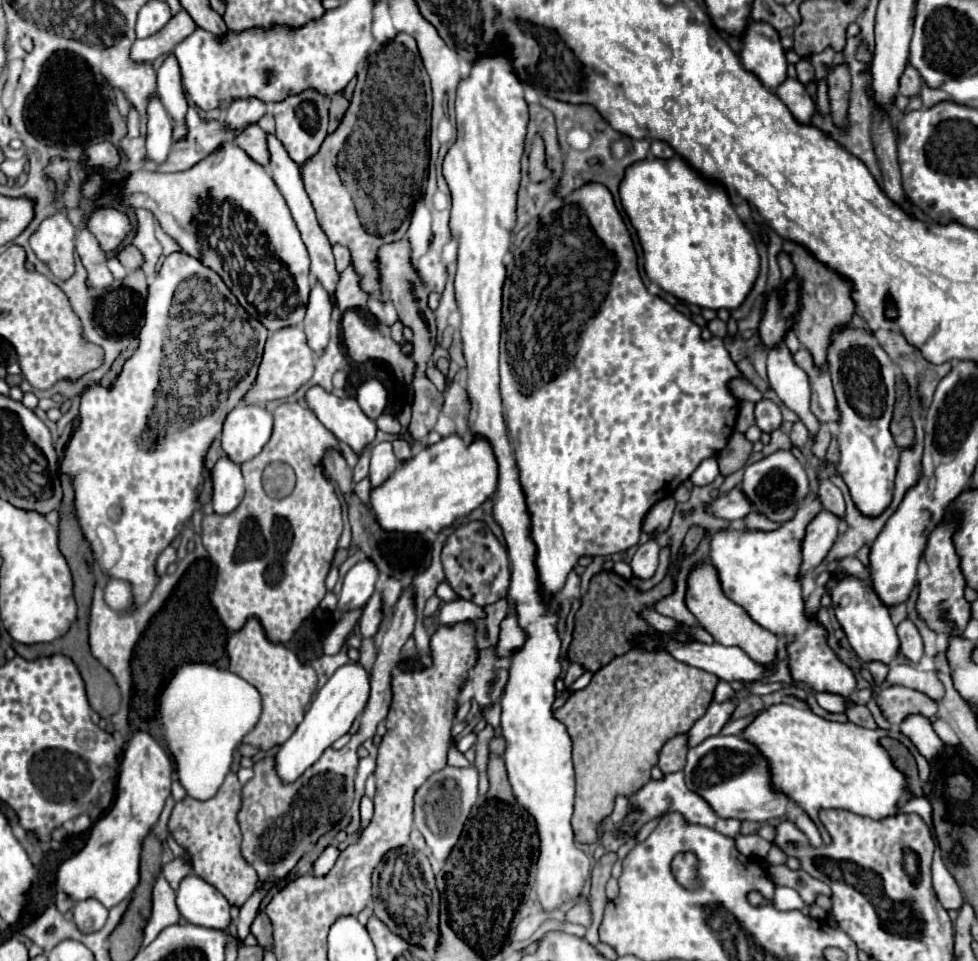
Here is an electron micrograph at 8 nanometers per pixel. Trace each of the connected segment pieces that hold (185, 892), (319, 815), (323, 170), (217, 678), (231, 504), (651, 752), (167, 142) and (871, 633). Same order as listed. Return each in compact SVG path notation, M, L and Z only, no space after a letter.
M188 874L176 892L180 914L190 922L206 928L226 930L230 924L228 900L204 878Z
M372 670L372 694L364 714L360 716L360 730L342 750L328 748L322 758L310 766L294 784L284 786L274 772L274 760L266 758L254 764L254 778L242 788L242 806L238 824L242 830L242 856L258 874L258 888L266 882L278 882L298 864L298 860L314 848L318 838L334 828L352 806L354 774L358 768L358 748L376 736L376 726L390 712L392 680L380 680L380 670Z
M362 84L356 86L354 94L352 94L352 100L350 100L350 108L346 110L340 126L328 134L320 146L320 150L308 158L302 168L300 168L300 174L302 174L302 180L304 180L304 186L306 186L306 192L314 204L314 210L316 210L316 218L318 218L318 224L320 228L324 230L324 234L328 236L330 244L344 244L348 246L348 250L352 252L352 264L356 268L356 272L360 274L362 282L360 286L366 290L366 292L374 292L380 296L380 290L376 290L376 250L378 246L382 246L384 242L392 242L396 238L400 238L396 232L388 234L388 236L374 236L374 234L368 234L364 230L364 226L360 224L358 220L358 214L354 210L354 202L352 202L352 196L350 192L342 186L342 180L336 172L336 154L344 148L344 142L346 138L356 130L358 126L358 112L360 112L360 104L362 104Z
M186 662L174 670L158 698L158 720L188 796L208 800L216 794L230 772L234 750L258 724L260 714L260 692L238 674L204 662Z
M222 456L212 468L212 510L216 514L232 512L244 498L244 480L240 466L228 456Z
M634 648L600 668L592 682L556 710L572 734L576 770L576 804L572 826L578 842L596 842L596 826L610 816L618 794L632 796L650 780L660 746L672 734L688 732L704 716L718 678L706 670L674 660L666 652Z
M158 98L148 104L148 134L146 134L146 154L152 164L162 164L168 160L174 144L174 126L168 112Z
M830 576L830 580L826 582L826 592L832 596L832 608L834 608L836 620L842 626L854 652L866 662L880 660L888 664L898 654L900 640L896 636L896 626L890 620L890 612L886 604L876 596L872 584L858 580L854 576L848 576L848 578Z

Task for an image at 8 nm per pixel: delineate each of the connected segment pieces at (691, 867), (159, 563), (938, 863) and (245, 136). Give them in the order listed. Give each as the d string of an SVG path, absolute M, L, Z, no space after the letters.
M678 854L672 862L672 872L682 886L696 886L696 858L692 854Z
M168 546L168 548L158 556L158 560L156 560L156 572L158 572L158 574L164 574L166 568L168 568L172 562L176 562L176 550L174 550L172 546Z
M936 852L934 860L932 860L932 884L934 884L934 890L936 890L936 896L938 896L940 904L946 910L958 910L962 906L960 886L956 884L952 874L948 872L940 852Z
M248 124L244 130L238 132L234 140L242 150L246 150L256 162L268 164L268 148L266 148L266 138L264 130L256 124Z

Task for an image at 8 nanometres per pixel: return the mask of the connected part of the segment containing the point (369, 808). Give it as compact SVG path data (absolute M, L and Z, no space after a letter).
M362 798L362 802L360 802L360 828L358 828L358 834L362 834L364 832L364 828L370 824L370 820L372 820L374 812L374 804L373 800L370 798Z

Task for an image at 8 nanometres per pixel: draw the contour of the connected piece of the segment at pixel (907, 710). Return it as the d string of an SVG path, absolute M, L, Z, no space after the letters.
M904 686L882 688L882 692L878 692L876 696L876 704L882 708L882 716L892 726L898 726L908 714L924 714L932 718L938 712L936 700L932 700L924 692Z

